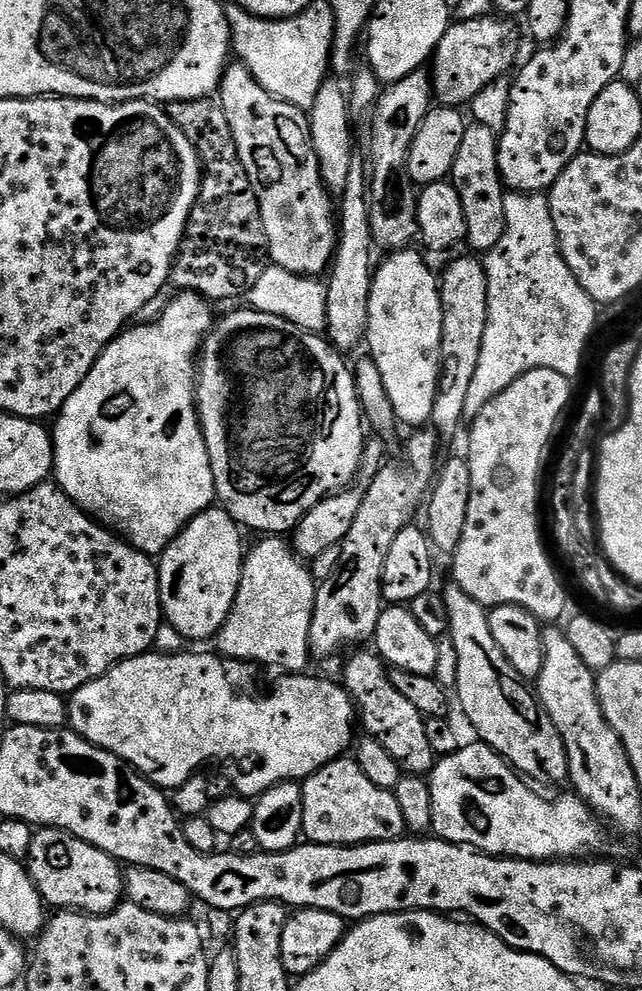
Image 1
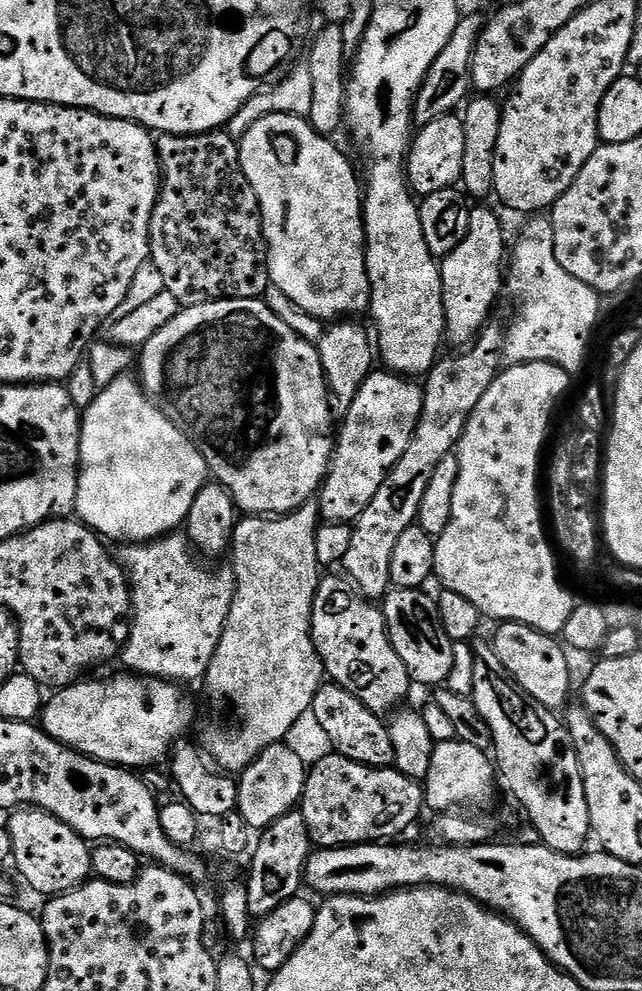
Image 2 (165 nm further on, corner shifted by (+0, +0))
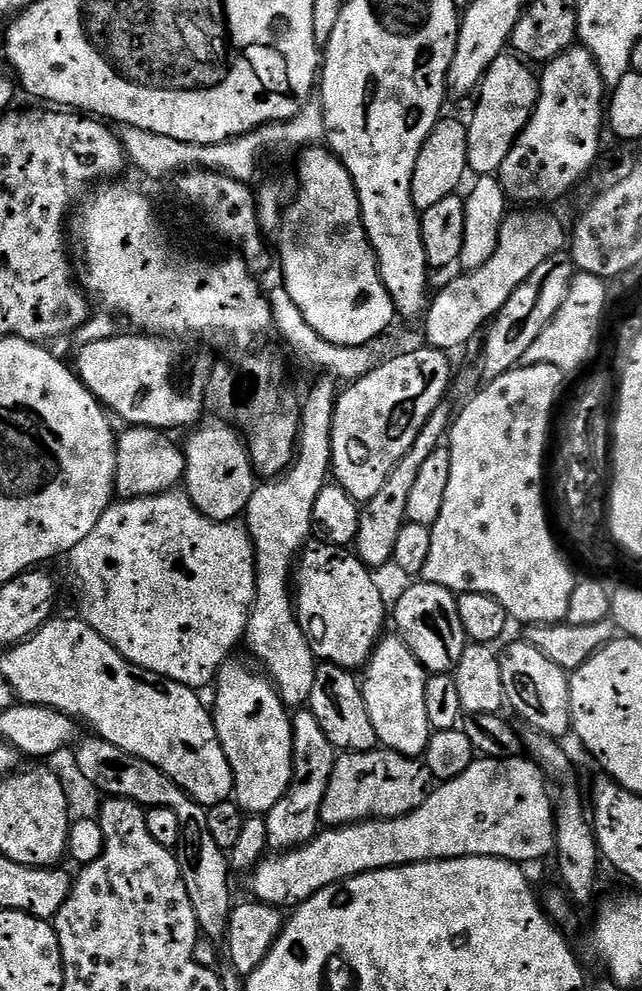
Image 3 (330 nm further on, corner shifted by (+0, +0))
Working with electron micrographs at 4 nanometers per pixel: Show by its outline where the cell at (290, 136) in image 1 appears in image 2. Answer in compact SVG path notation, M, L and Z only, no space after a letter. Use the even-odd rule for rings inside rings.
M266 115L259 119L247 131L247 134L239 137L240 145L240 169L246 174L250 186L260 203L260 217L264 219L264 240L268 244L268 279L271 287L282 290L294 306L306 310L314 318L325 322L336 322L341 318L356 318L359 312L367 313L372 303L372 287L366 270L366 258L364 257L364 218L362 215L362 184L356 181L356 172L352 164L331 144L332 140L327 135L321 135L305 117L294 115Z

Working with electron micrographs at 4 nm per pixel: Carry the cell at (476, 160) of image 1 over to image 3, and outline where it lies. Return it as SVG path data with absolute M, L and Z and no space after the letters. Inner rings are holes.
M505 54L492 63L490 70L486 70L475 97L476 109L472 112L472 120L467 121L466 158L469 173L477 177L496 176L518 134L522 134L530 122L538 102L540 82L537 73L532 73L527 67L531 68L521 57Z

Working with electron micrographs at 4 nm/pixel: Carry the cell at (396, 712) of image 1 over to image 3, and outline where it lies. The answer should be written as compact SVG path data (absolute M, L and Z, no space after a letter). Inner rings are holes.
M309 542L304 545L294 568L294 607L302 634L317 661L337 664L349 670L360 670L367 665L372 651L386 632L384 596L372 576L375 576L373 569L364 564L351 547L323 542Z

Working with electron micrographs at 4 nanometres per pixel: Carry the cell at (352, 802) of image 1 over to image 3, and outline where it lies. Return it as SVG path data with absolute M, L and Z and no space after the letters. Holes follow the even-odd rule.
M383 746L370 752L337 755L326 796L322 798L320 823L328 828L340 828L363 820L393 820L405 816L422 806L433 784L434 777L423 759L389 752Z

